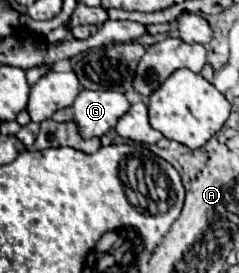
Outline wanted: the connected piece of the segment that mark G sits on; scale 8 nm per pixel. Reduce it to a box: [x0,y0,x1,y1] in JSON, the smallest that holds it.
[73,91,129,139]

